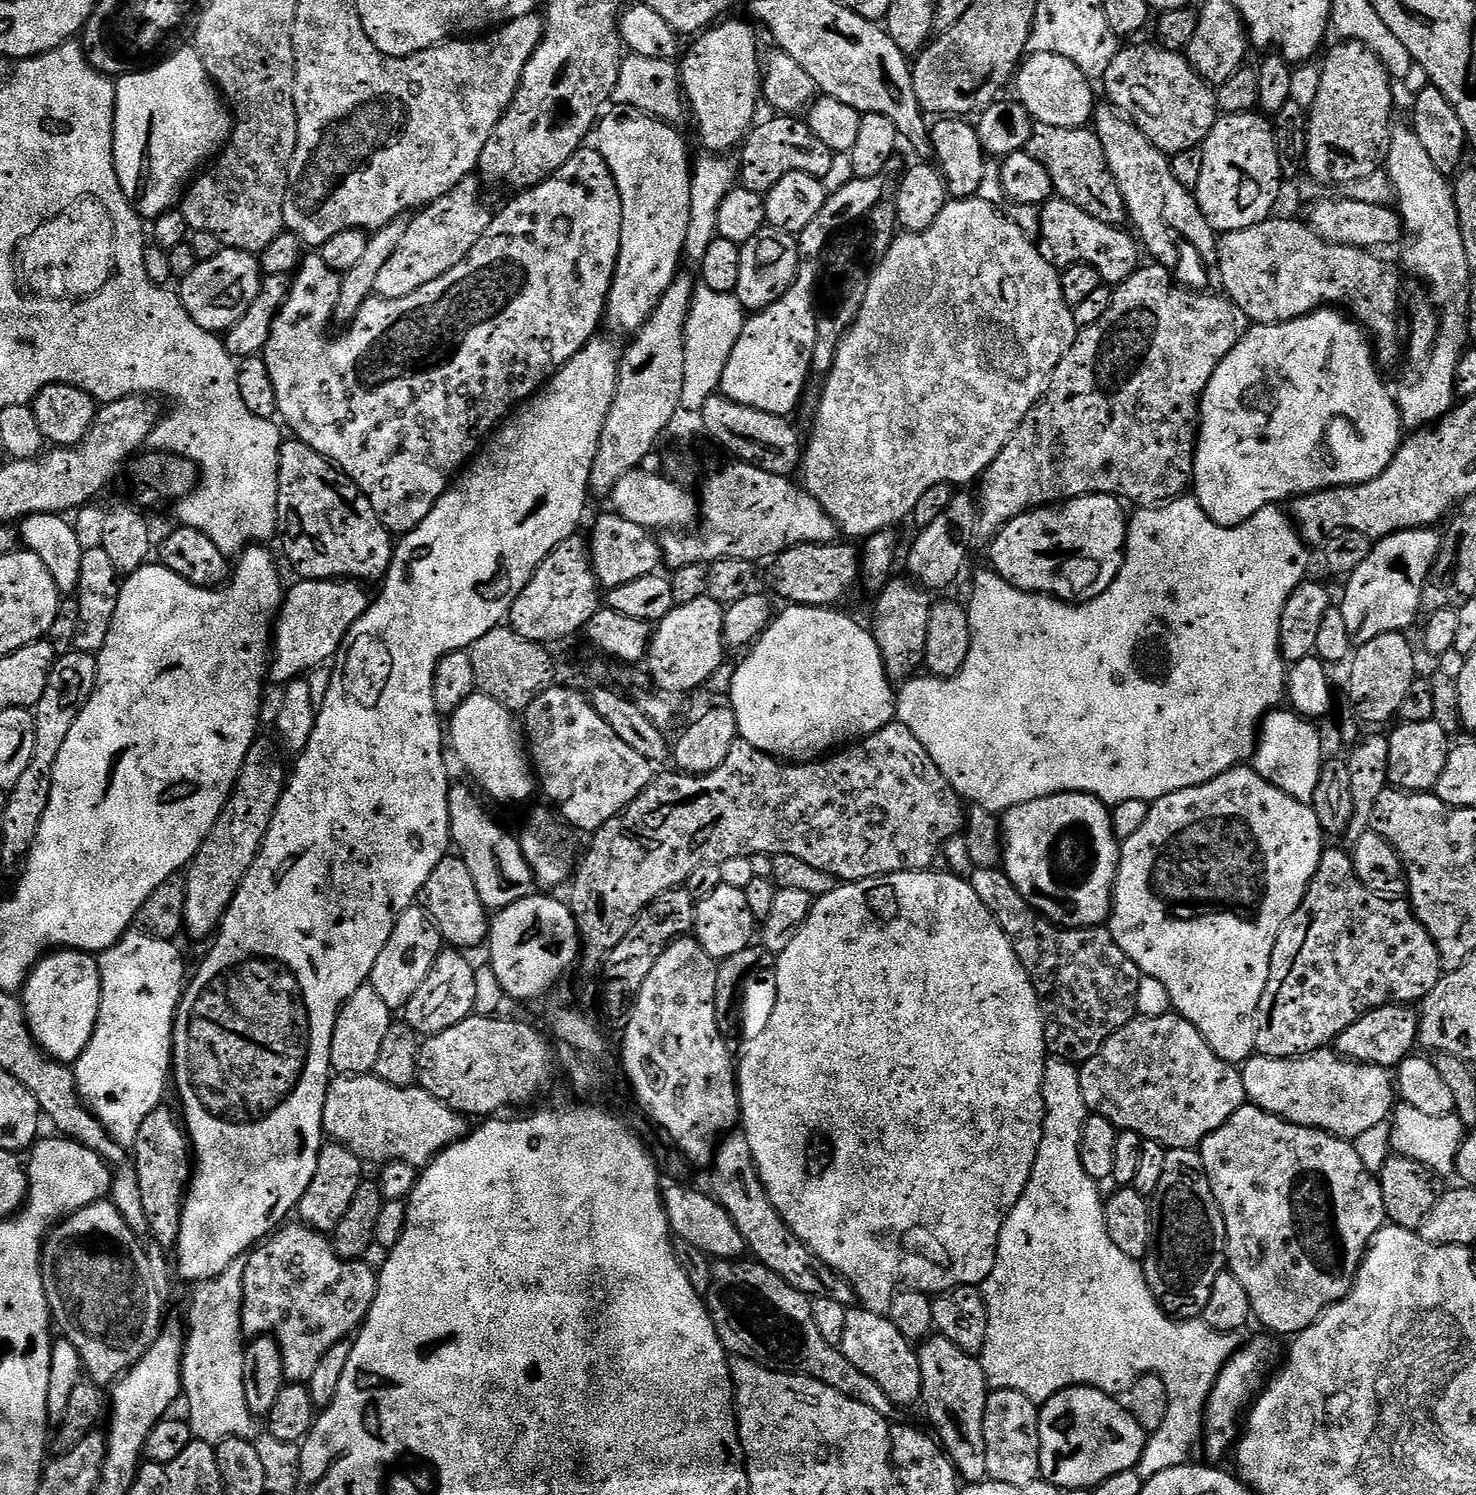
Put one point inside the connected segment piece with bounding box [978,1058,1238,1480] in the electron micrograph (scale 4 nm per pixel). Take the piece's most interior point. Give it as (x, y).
(1066, 1308)

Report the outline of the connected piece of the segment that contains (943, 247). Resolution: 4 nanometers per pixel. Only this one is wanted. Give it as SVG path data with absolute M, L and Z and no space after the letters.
M988 198L970 200L949 199L948 204L934 218L934 226L925 232L904 232L897 235L884 257L872 268L869 289L857 318L837 346L833 366L823 377L824 389L820 392L820 405L816 408L816 421L812 424L812 437L807 437L802 452L803 487L834 518L837 529L845 537L867 538L876 532L895 529L895 524L907 521L918 498L930 490L930 486L950 484L968 486L972 479L983 477L984 471L998 458L1002 446L1018 430L1018 426L1030 414L1048 388L1048 380L1054 374L1058 362L1076 341L1077 326L1072 317L1073 305L1066 302L1060 285L1060 272L1046 258L1042 258L1033 237L1022 234L1007 215L1004 216Z

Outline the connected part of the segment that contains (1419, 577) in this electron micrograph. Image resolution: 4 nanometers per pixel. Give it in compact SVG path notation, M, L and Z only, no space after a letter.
M1435 527L1411 528L1405 532L1395 532L1389 536L1383 536L1381 540L1373 543L1370 554L1358 570L1347 577L1344 588L1344 597L1339 597L1338 606L1342 610L1342 619L1346 621L1346 630L1350 634L1353 645L1368 644L1391 632L1407 633L1408 627L1415 622L1420 612L1420 599L1422 590L1430 582L1432 567L1440 553L1441 533Z

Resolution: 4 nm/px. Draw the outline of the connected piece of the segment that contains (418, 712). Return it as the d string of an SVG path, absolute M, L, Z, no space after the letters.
M600 339L589 340L588 345L578 350L578 354L574 354L574 358L570 358L570 362L566 362L535 396L525 400L518 410L513 411L495 429L494 435L463 469L459 479L441 496L434 510L426 514L426 518L414 531L403 533L401 540L404 541L395 545L392 565L388 567L388 575L382 581L384 589L381 590L380 597L377 600L375 597L369 603L366 614L362 614L362 618L354 622L354 626L346 634L343 646L334 657L336 669L333 670L332 681L329 684L327 682L326 691L319 701L314 734L310 734L310 742L304 751L299 753L297 760L300 761L297 762L296 769L293 772L291 769L287 777L285 790L280 796L280 805L276 807L272 825L268 828L260 853L224 914L211 941L213 944L208 957L197 970L196 977L187 981L184 995L180 998L180 1009L176 1012L176 1025L172 1031L174 1086L180 1090L180 1100L184 1103L182 1118L186 1123L186 1135L191 1151L194 1153L194 1171L184 1198L182 1226L174 1249L176 1268L184 1280L213 1280L245 1254L251 1253L253 1248L289 1219L287 1216L291 1212L293 1215L297 1211L300 1199L306 1194L318 1170L320 1150L326 1143L326 1094L334 1072L330 1046L340 1008L350 998L350 994L354 994L354 990L369 983L374 962L378 962L378 954L382 954L382 946L386 946L398 918L407 908L417 903L426 886L426 878L430 878L430 874L434 874L434 866L438 866L438 862L442 862L442 858L449 855L452 844L448 805L450 779L448 780L448 764L444 761L446 728L445 725L444 728L440 725L442 717L434 706L434 670L446 654L471 649L472 644L482 638L482 634L501 627L518 594L522 594L540 563L562 541L577 535L579 528L576 527L584 516L584 507L587 506L588 500L590 501L588 483L594 466L594 454L598 454L602 426L612 408L616 393L618 348L616 352L610 341Z

